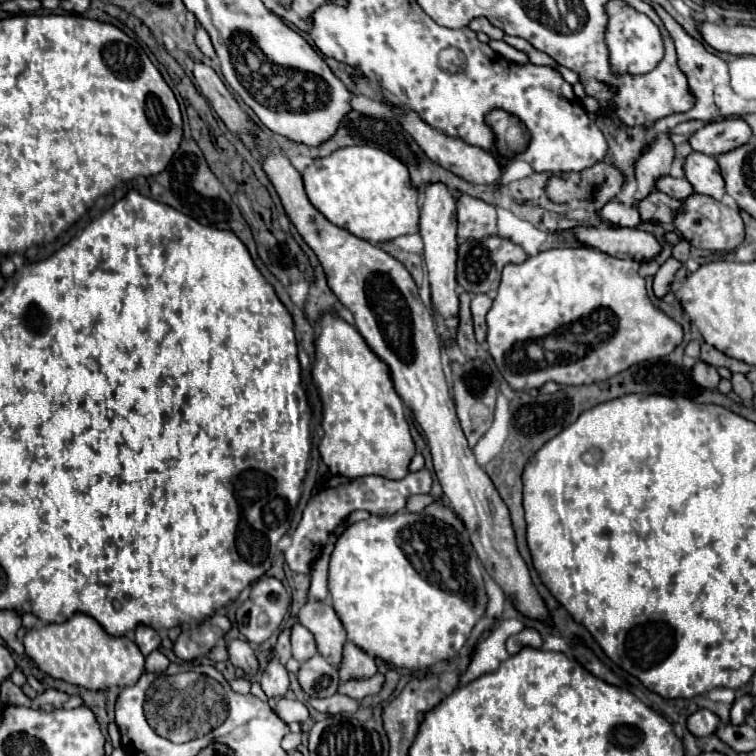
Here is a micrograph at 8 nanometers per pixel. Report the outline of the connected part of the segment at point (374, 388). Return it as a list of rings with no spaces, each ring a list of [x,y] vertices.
[[[327,313],[321,317],[315,345],[313,381],[323,401],[325,437],[319,443],[323,463],[333,475],[379,475],[399,481],[399,477],[409,473],[415,443],[403,415],[403,399],[395,393],[395,385],[391,385],[391,371],[367,349],[361,333],[335,315]]]

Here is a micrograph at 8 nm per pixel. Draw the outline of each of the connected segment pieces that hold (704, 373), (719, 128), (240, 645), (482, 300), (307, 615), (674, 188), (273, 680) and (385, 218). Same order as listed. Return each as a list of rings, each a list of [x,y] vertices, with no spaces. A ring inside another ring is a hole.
[[[703,361],[695,363],[695,367],[693,367],[693,379],[703,389],[711,389],[711,391],[715,391],[717,385],[719,385],[719,381],[721,381],[717,369],[711,367],[711,365],[707,365],[707,363],[703,363]]]
[[[723,119],[707,123],[689,137],[693,151],[719,157],[731,149],[743,147],[751,139],[751,129],[743,119]]]
[[[231,641],[229,643],[229,661],[235,667],[241,667],[247,677],[255,677],[259,673],[259,659],[255,649],[247,641]]]
[[[475,295],[471,299],[471,313],[473,313],[473,325],[475,325],[477,343],[485,343],[485,333],[487,333],[485,315],[491,309],[491,303],[493,303],[493,299],[489,295]]]
[[[315,599],[307,601],[299,611],[299,623],[315,635],[317,651],[325,657],[325,661],[337,667],[341,663],[341,651],[347,641],[347,633],[333,605]]]
[[[671,175],[659,177],[657,189],[663,191],[663,193],[667,193],[667,195],[673,197],[673,199],[685,199],[685,197],[689,197],[689,195],[693,193],[691,183],[689,183],[685,177],[677,179],[677,177],[671,177]]]
[[[273,657],[267,669],[261,673],[261,687],[267,693],[267,697],[273,697],[273,699],[281,699],[289,691],[287,669],[279,663],[277,657]]]
[[[369,145],[337,149],[329,157],[317,157],[303,171],[303,183],[305,183],[305,193],[311,201],[311,205],[317,211],[321,211],[325,215],[325,219],[329,219],[333,225],[347,229],[349,233],[353,233],[359,239],[379,243],[379,241],[391,241],[395,237],[419,231],[417,189],[411,185],[407,167],[385,151],[379,151]]]

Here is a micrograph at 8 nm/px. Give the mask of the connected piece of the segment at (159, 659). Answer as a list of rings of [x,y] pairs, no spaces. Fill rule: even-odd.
[[[159,651],[151,653],[151,655],[145,659],[145,669],[147,669],[149,673],[165,673],[167,667],[169,667],[169,659],[167,659],[163,653],[159,653]]]

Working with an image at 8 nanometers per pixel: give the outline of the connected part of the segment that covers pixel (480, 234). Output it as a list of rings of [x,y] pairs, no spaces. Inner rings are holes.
[[[461,195],[457,199],[457,221],[459,239],[485,239],[497,233],[497,209],[471,195]]]

